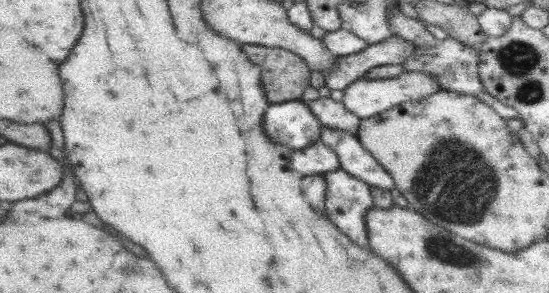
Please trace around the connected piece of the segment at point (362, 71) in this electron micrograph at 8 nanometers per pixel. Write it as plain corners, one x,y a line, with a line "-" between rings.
390,35
386,40
366,45
357,53
336,57
333,65
321,72
323,86
329,90
342,90
354,80
364,77
373,66
402,64
417,48
403,38

